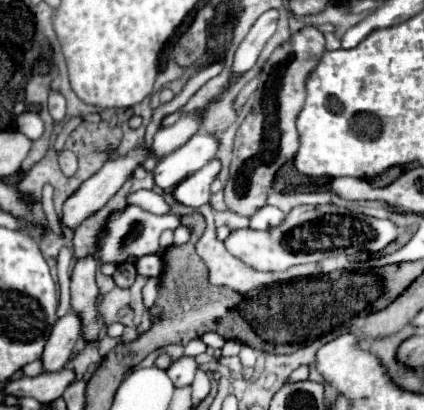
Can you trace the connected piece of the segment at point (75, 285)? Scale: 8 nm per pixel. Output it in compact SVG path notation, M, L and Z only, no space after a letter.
M92 256L76 260L72 272L72 310L82 320L82 338L88 344L98 344L100 322L98 322L98 286L94 276L98 272L98 262Z

